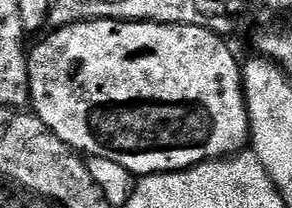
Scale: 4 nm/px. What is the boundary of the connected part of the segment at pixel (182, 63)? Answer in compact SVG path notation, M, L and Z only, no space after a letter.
M111 19L88 21L87 23L70 23L66 27L59 27L49 32L47 39L31 46L28 51L30 64L28 77L30 78L30 103L33 114L40 121L44 121L46 128L60 141L64 141L83 156L107 158L124 169L130 171L134 177L148 175L163 175L169 171L187 171L197 163L206 163L210 159L225 159L233 157L247 146L250 137L250 113L246 107L246 93L243 90L242 67L240 59L230 52L225 38L208 29L199 27L185 27L184 25L164 25L163 23L121 23Z

